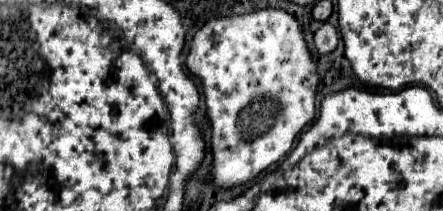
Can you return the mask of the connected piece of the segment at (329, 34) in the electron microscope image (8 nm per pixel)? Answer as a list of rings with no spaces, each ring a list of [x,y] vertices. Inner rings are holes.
[[[324,22],[316,32],[314,32],[314,46],[320,54],[330,54],[334,52],[338,44],[338,34],[336,28],[330,22]]]

